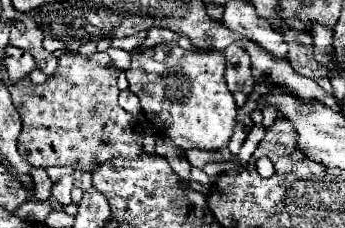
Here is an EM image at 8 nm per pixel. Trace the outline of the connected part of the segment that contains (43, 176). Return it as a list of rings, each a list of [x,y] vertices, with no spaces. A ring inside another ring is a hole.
[[[32,169],[32,181],[34,181],[34,189],[36,189],[36,199],[38,201],[46,201],[50,197],[50,191],[52,191],[52,181],[46,173],[46,169]]]

